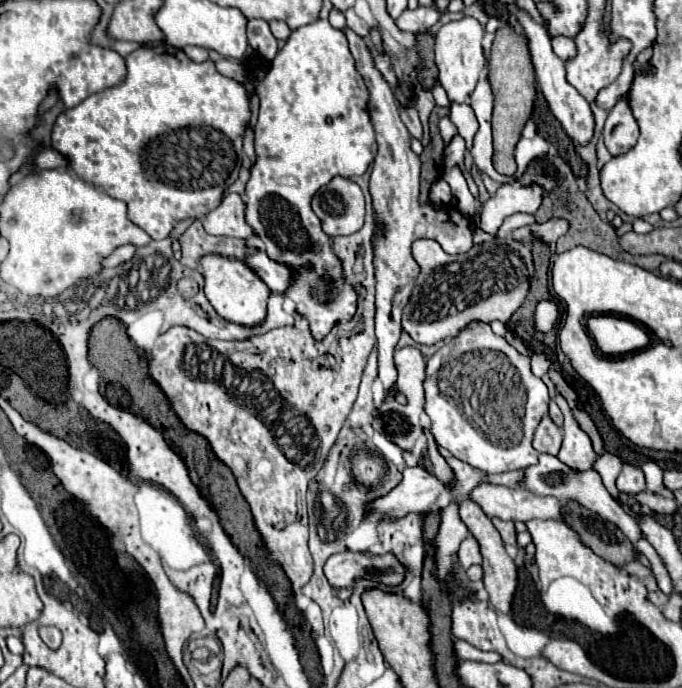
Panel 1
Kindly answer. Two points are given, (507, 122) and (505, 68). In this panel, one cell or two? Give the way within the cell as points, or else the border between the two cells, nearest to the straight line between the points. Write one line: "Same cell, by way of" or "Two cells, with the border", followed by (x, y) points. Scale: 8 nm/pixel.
Same cell, by way of (504, 95)

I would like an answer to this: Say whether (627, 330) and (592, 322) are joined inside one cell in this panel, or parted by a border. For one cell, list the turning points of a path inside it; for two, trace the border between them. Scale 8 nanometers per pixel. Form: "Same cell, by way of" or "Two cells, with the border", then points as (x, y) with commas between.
Same cell, by way of (622, 335)

